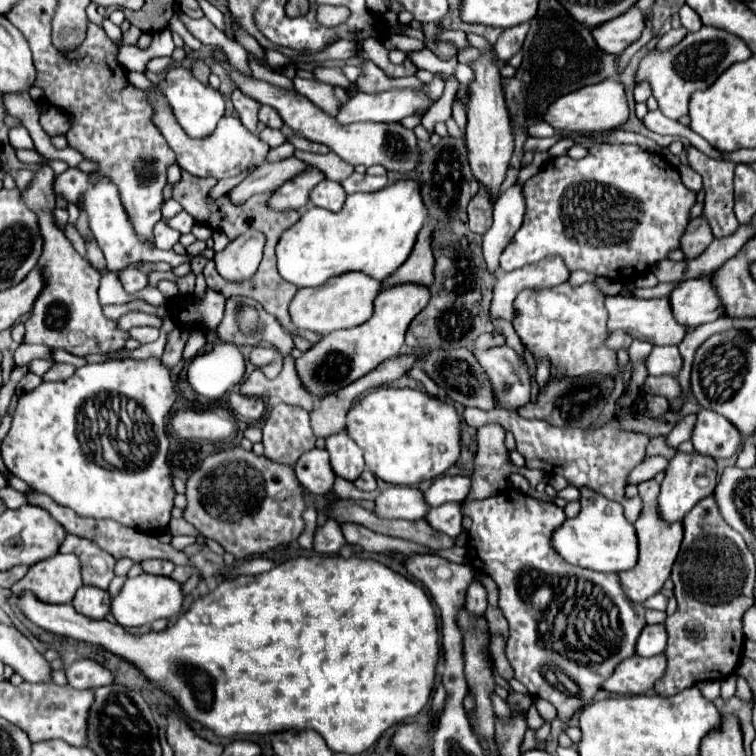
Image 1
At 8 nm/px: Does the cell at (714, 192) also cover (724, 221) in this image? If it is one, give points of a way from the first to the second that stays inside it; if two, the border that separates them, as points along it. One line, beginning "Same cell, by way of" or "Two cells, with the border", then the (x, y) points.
Same cell, by way of (714, 209)

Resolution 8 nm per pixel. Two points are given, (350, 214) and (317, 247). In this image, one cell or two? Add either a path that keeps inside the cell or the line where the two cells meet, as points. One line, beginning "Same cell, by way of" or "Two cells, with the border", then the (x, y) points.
Same cell, by way of (339, 236)

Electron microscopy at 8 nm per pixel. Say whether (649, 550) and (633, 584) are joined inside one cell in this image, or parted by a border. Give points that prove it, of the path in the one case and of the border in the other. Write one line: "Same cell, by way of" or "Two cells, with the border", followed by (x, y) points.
Same cell, by way of (649, 569)

